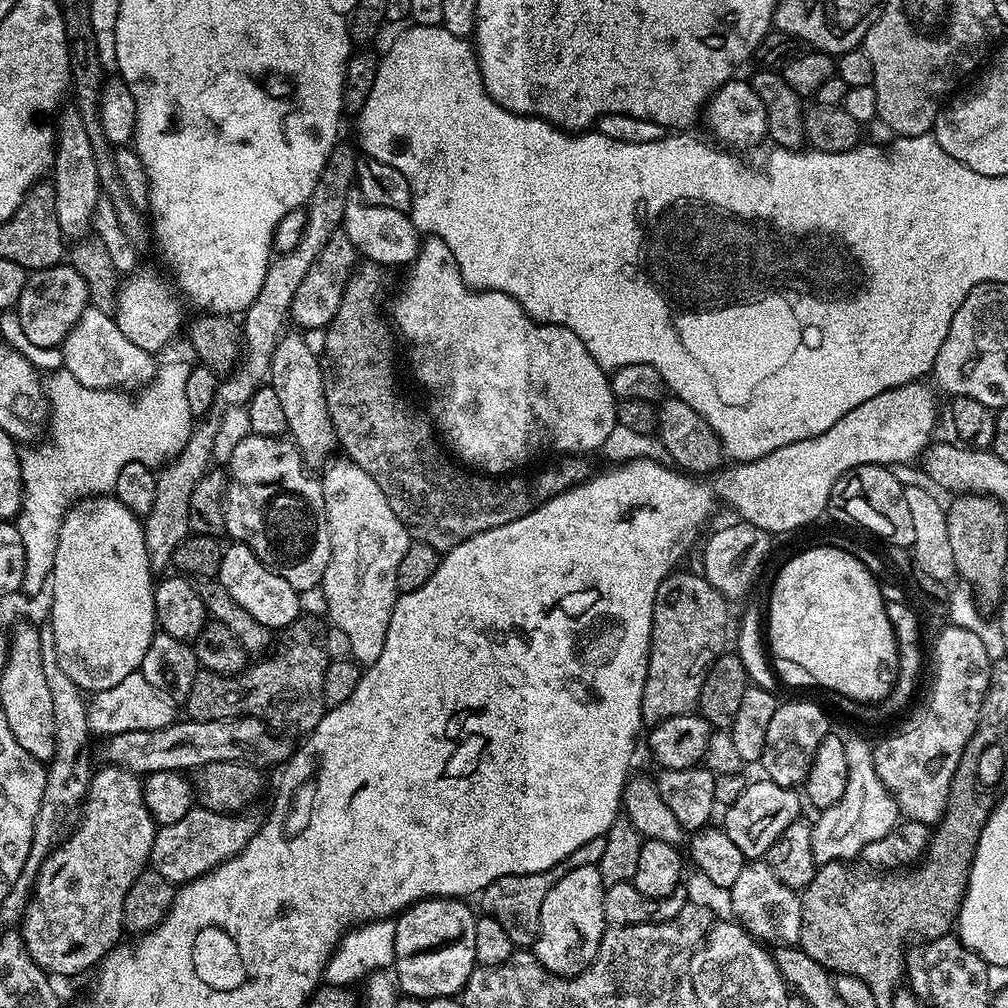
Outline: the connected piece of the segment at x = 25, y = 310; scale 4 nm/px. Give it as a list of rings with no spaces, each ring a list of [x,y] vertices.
[[[61,262],[53,268],[37,268],[29,275],[14,311],[21,319],[23,333],[30,342],[42,348],[60,348],[89,306],[88,287],[82,274],[78,274],[71,263]]]

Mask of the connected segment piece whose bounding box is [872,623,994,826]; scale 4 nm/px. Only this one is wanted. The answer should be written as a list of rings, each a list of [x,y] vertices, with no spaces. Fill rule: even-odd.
[[[949,623],[936,636],[936,645],[930,652],[930,664],[936,667],[932,693],[924,708],[924,717],[913,728],[896,732],[885,740],[875,741],[874,770],[888,787],[904,820],[922,822],[929,826],[939,824],[952,793],[954,770],[980,725],[980,711],[992,681],[993,660],[982,646],[982,638],[974,630]]]

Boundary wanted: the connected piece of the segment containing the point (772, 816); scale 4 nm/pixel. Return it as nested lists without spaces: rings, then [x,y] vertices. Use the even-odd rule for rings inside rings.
[[[767,778],[759,779],[748,783],[746,790],[742,790],[742,794],[738,794],[738,798],[734,798],[734,802],[723,809],[724,833],[734,841],[738,850],[742,850],[746,858],[767,857],[770,846],[778,842],[782,830],[786,830],[786,826],[790,826],[802,816],[802,796],[795,787],[787,788]]]

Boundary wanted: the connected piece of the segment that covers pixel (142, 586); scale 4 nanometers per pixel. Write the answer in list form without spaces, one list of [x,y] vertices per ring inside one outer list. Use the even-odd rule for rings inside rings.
[[[115,495],[89,496],[77,500],[65,512],[64,521],[60,524],[58,546],[54,554],[54,566],[50,577],[50,592],[52,588],[52,621],[50,621],[50,627],[54,634],[58,662],[62,666],[62,670],[66,670],[66,678],[70,678],[70,682],[77,684],[85,693],[95,694],[102,690],[110,690],[110,686],[118,686],[118,682],[122,682],[122,678],[130,678],[130,674],[139,672],[142,658],[146,658],[146,650],[150,650],[152,635],[158,630],[156,607],[154,606],[156,584],[154,579],[152,580],[152,575],[154,575],[154,569],[146,550],[146,538],[144,537],[144,525],[141,517],[132,513],[122,501],[116,499]]]

